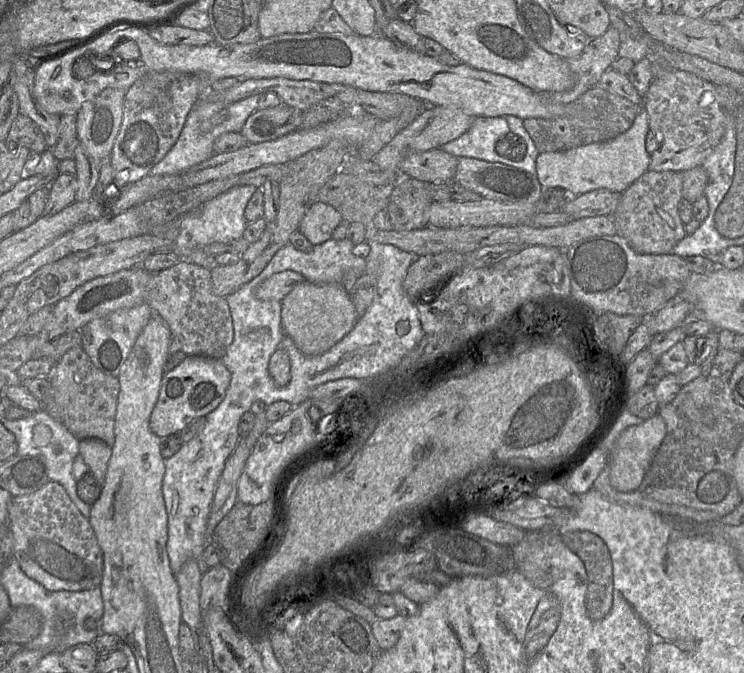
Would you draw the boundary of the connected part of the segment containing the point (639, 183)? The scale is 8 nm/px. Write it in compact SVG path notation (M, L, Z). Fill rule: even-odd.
M647 170L621 193L618 206L612 214L617 229L616 235L625 238L631 248L640 254L671 253L673 247L686 236L684 224L678 215L678 205L682 200L682 185L681 172Z

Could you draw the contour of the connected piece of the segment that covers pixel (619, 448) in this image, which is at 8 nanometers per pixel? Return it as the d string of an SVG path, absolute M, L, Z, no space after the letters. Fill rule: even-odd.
M659 414L623 430L608 461L610 484L615 490L631 492L639 488L665 435L666 424Z

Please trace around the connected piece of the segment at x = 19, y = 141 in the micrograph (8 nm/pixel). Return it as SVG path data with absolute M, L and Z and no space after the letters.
M19 113L12 122L7 133L5 149L10 154L18 146L24 146L29 149L30 154L40 155L48 149L45 137L40 127L28 116Z

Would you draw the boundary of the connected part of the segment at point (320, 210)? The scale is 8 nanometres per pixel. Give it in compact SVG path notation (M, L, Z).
M315 200L306 210L298 231L313 245L332 238L334 229L343 221L342 215L332 206Z

